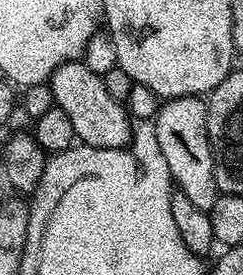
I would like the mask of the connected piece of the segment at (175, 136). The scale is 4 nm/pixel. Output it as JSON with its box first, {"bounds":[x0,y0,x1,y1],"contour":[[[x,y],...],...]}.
{"bounds":[154,95,222,212],"contour":[[[191,95],[161,102],[154,122],[158,146],[162,149],[162,157],[166,157],[175,190],[186,193],[186,197],[198,205],[198,209],[211,212],[214,201],[222,193],[216,184],[214,153],[210,149],[210,137],[206,129],[207,116],[207,102],[199,95]]]}

